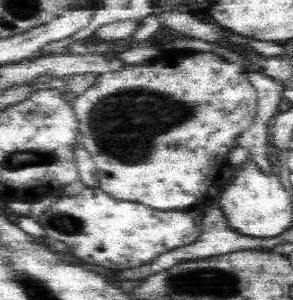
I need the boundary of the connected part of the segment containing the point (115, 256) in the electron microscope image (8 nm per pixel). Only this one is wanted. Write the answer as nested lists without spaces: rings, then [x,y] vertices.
[[[89,186],[78,195],[59,197],[59,200],[48,207],[36,220],[45,229],[47,236],[65,243],[73,255],[85,261],[85,265],[95,263],[95,265],[117,269],[117,271],[134,269],[134,267],[153,262],[166,251],[197,241],[202,232],[199,231],[195,218],[189,212],[153,210],[142,203],[119,200],[99,187]]]

